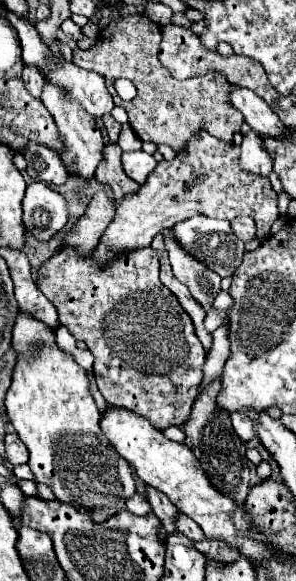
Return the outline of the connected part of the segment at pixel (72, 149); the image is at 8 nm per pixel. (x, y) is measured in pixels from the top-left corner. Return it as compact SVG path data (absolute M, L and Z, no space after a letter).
M45 84L43 94L41 94L41 102L45 104L45 108L51 112L51 116L55 118L55 124L59 128L59 134L63 134L63 150L61 150L61 160L65 162L69 174L75 178L77 184L77 192L85 194L85 190L89 188L89 182L95 176L95 170L99 166L99 162L103 160L103 136L101 130L95 122L95 118L91 114L87 114L83 110L83 106L79 106L77 102L65 100L59 92L59 88L55 88L53 84Z

